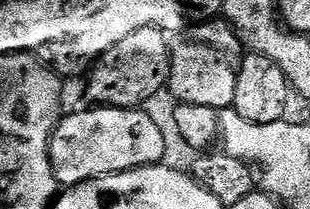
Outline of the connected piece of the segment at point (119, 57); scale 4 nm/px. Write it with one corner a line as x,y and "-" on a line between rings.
155,25
137,27
125,35
109,51
94,58
87,77
88,102
96,106
119,105
122,109
142,106
159,88
168,84
171,75
171,46
168,34

